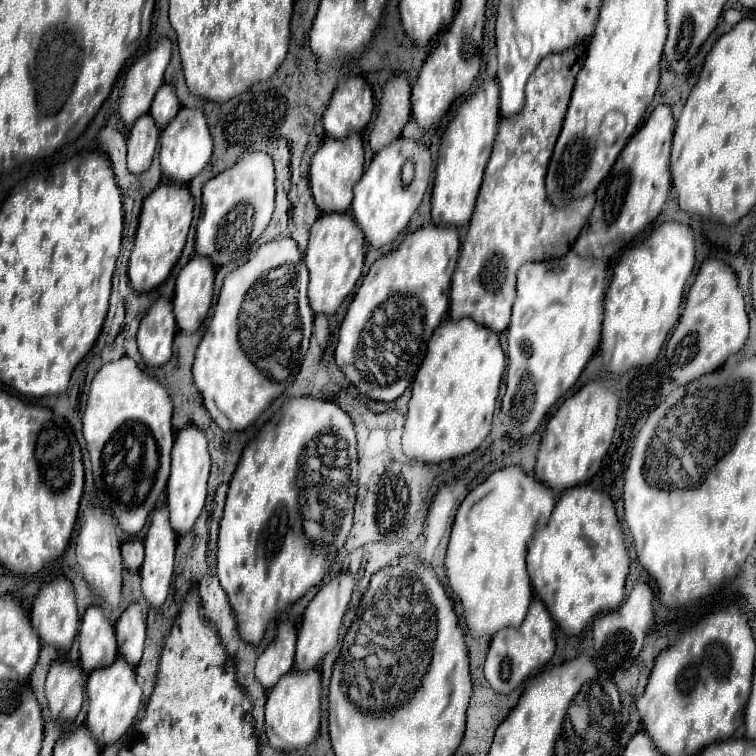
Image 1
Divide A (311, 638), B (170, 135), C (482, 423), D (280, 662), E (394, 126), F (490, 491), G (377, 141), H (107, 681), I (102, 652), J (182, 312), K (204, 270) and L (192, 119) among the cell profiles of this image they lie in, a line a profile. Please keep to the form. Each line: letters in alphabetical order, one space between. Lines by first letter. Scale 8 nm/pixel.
A
B L
C
D
E G
F
H
I
J K

